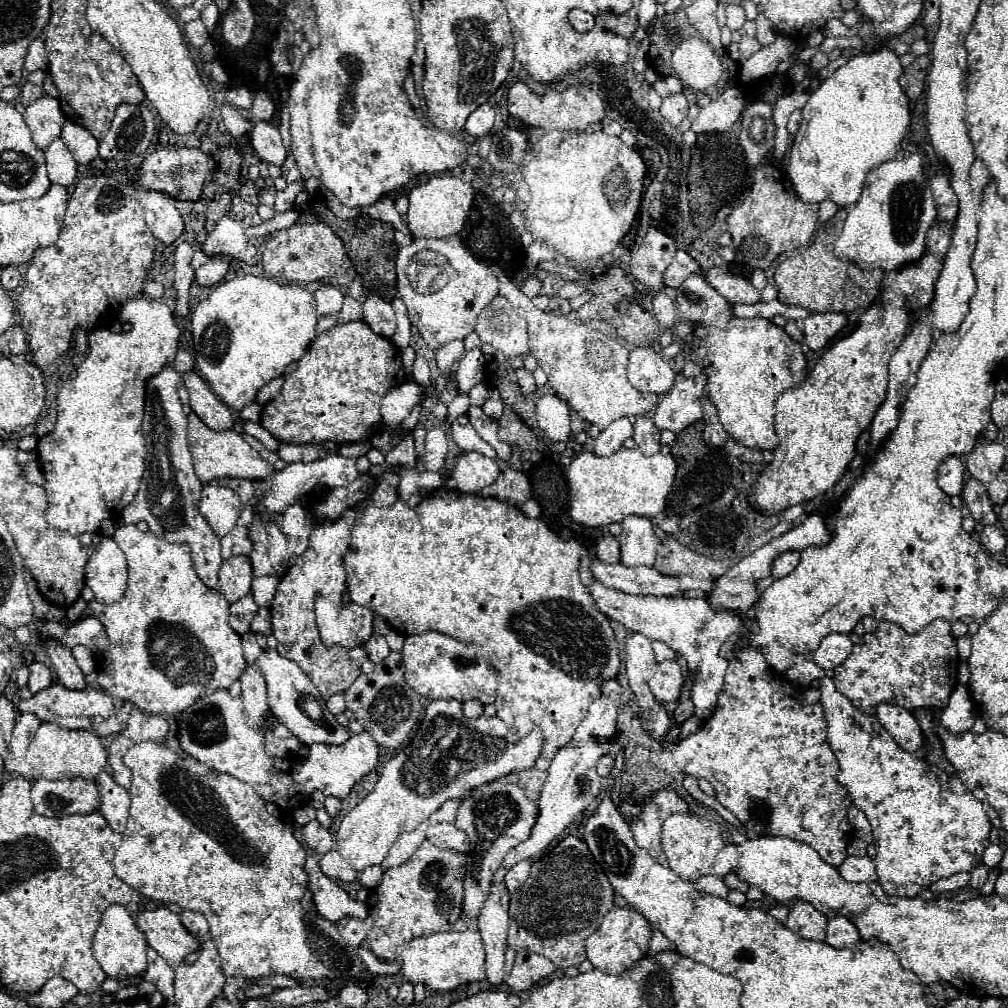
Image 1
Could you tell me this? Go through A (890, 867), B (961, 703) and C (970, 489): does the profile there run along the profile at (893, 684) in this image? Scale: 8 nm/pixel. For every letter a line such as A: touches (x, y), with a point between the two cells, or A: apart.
A: touches (848, 698)
B: touches (948, 699)
C: apart

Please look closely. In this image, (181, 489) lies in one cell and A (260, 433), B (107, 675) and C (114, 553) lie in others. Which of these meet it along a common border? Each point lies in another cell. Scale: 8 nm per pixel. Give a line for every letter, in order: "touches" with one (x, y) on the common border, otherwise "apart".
A: apart
B: touches (190, 556)
C: apart

